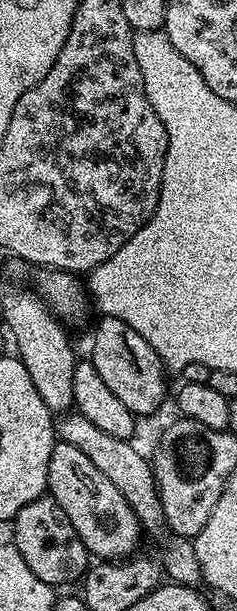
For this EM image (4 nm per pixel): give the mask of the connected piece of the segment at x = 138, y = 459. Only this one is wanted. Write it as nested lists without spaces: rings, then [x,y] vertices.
[[[71,411],[64,414],[56,424],[56,434],[58,438],[75,448],[81,449],[113,485],[117,485],[121,497],[129,501],[133,513],[137,517],[140,528],[144,532],[151,534],[153,542],[159,546],[158,554],[161,556],[163,574],[172,583],[180,583],[186,587],[198,588],[203,578],[201,565],[197,561],[194,542],[169,529],[165,521],[165,509],[159,500],[159,484],[155,482],[155,472],[151,470],[151,464],[134,446],[134,442],[112,437],[109,433],[102,432],[91,421],[86,420],[85,416],[79,412]]]

